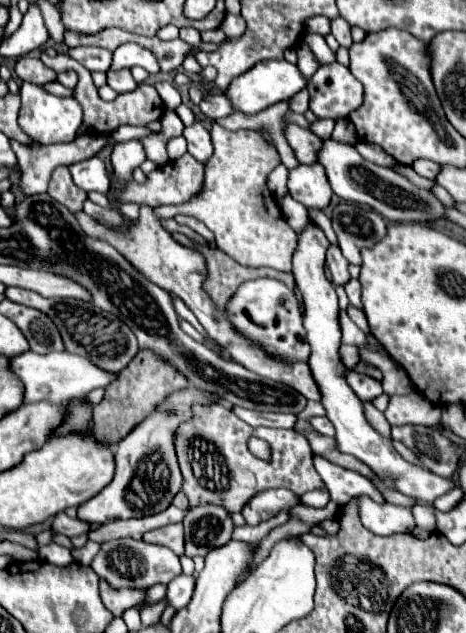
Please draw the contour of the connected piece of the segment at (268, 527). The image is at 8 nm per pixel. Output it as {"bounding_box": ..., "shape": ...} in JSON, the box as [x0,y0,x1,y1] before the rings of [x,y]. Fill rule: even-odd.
{"bounding_box":[232,509,291,543],"shape":[[[291,509],[282,510],[275,517],[257,526],[235,526],[232,539],[247,543],[257,543],[263,540],[274,528],[288,522],[290,519],[290,511]]]}

